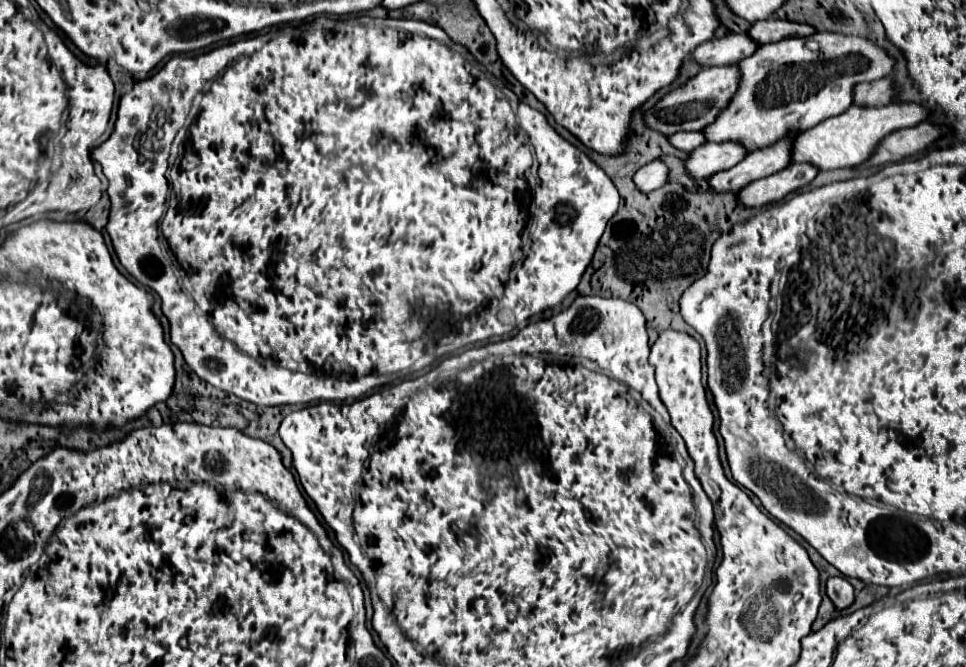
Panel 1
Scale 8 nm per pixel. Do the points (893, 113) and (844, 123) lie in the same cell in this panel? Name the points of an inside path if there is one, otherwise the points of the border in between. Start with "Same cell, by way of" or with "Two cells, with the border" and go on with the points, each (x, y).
Same cell, by way of (868, 117)

